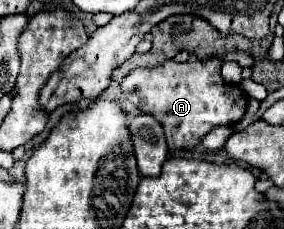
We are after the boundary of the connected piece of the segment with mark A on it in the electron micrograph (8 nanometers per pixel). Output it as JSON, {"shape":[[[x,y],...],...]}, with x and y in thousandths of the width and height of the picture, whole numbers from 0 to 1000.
{"shape":[[[754,245],[732,262],[662,262],[648,279],[585,262],[542,297],[479,297],[437,341],[430,419],[486,463],[493,489],[542,507],[592,611],[599,672],[669,655],[697,638],[718,594],[761,550],[817,550],[852,524],[873,472],[873,419],[838,367],[803,367],[775,332],[782,253]]]}

